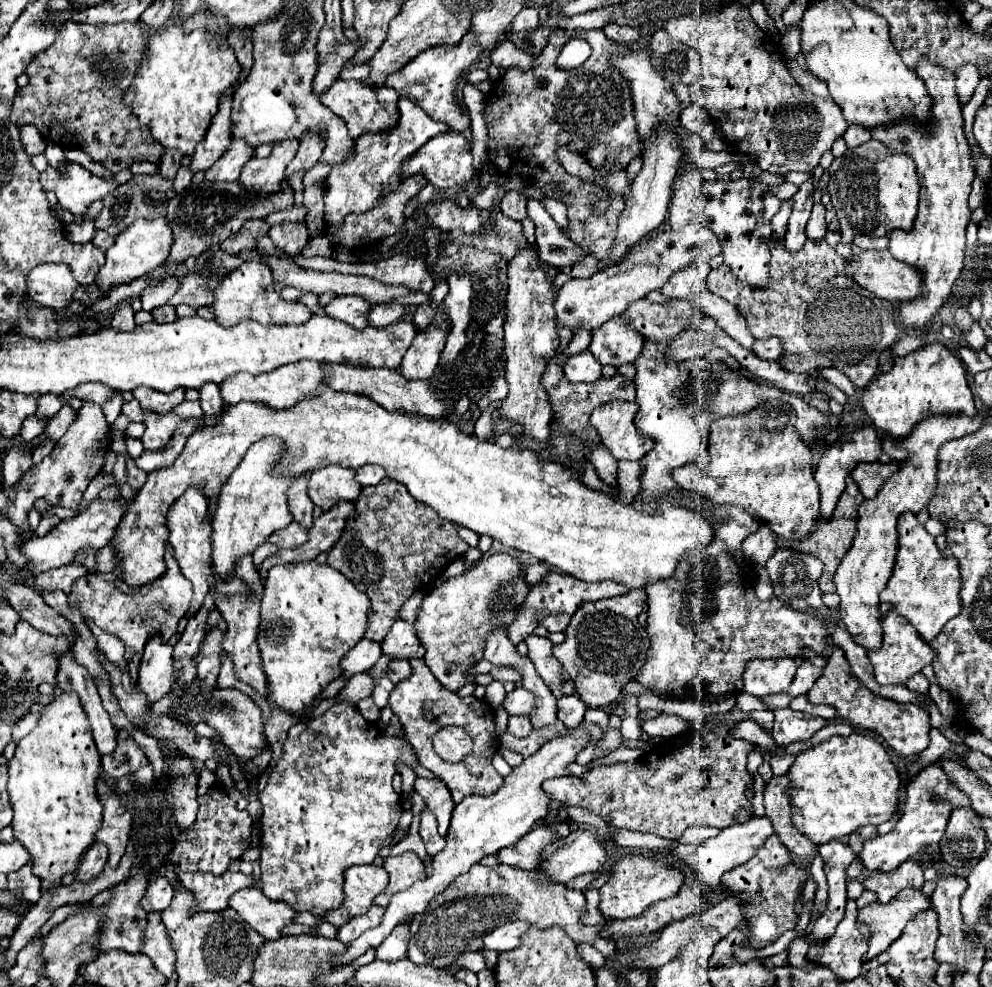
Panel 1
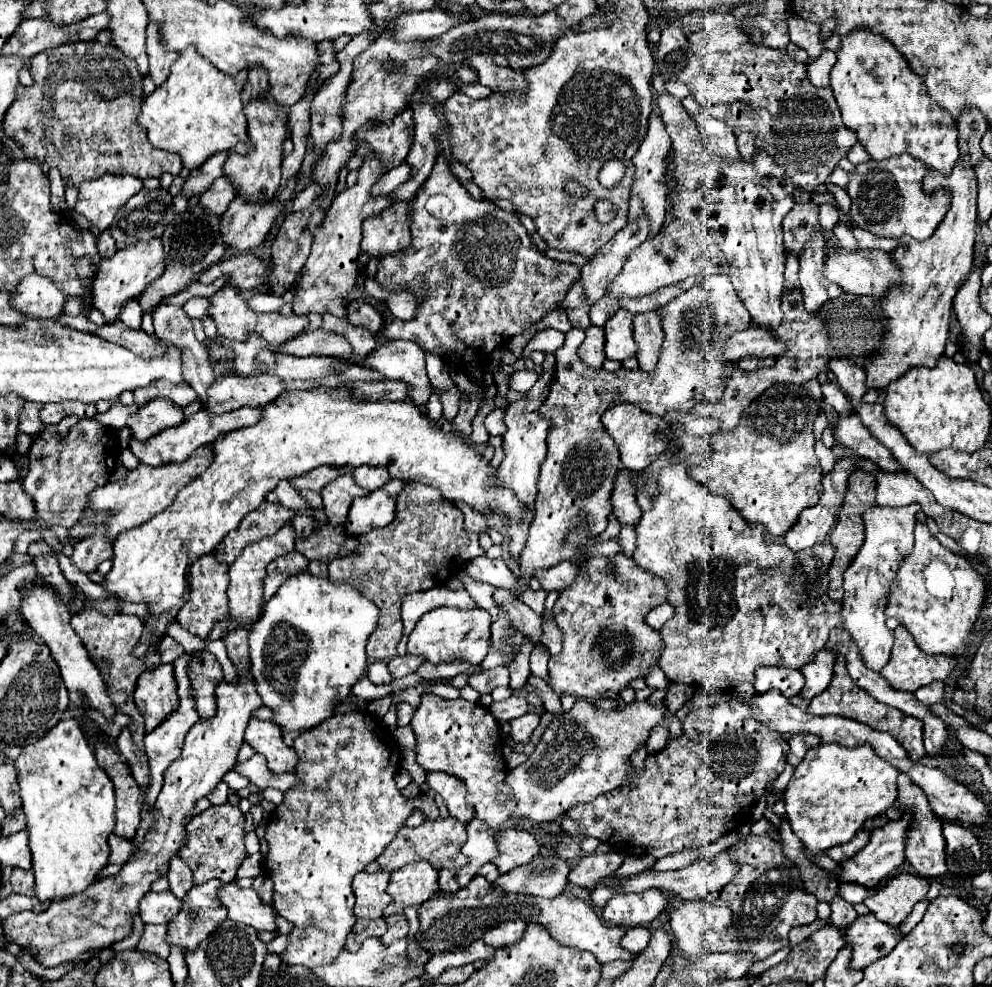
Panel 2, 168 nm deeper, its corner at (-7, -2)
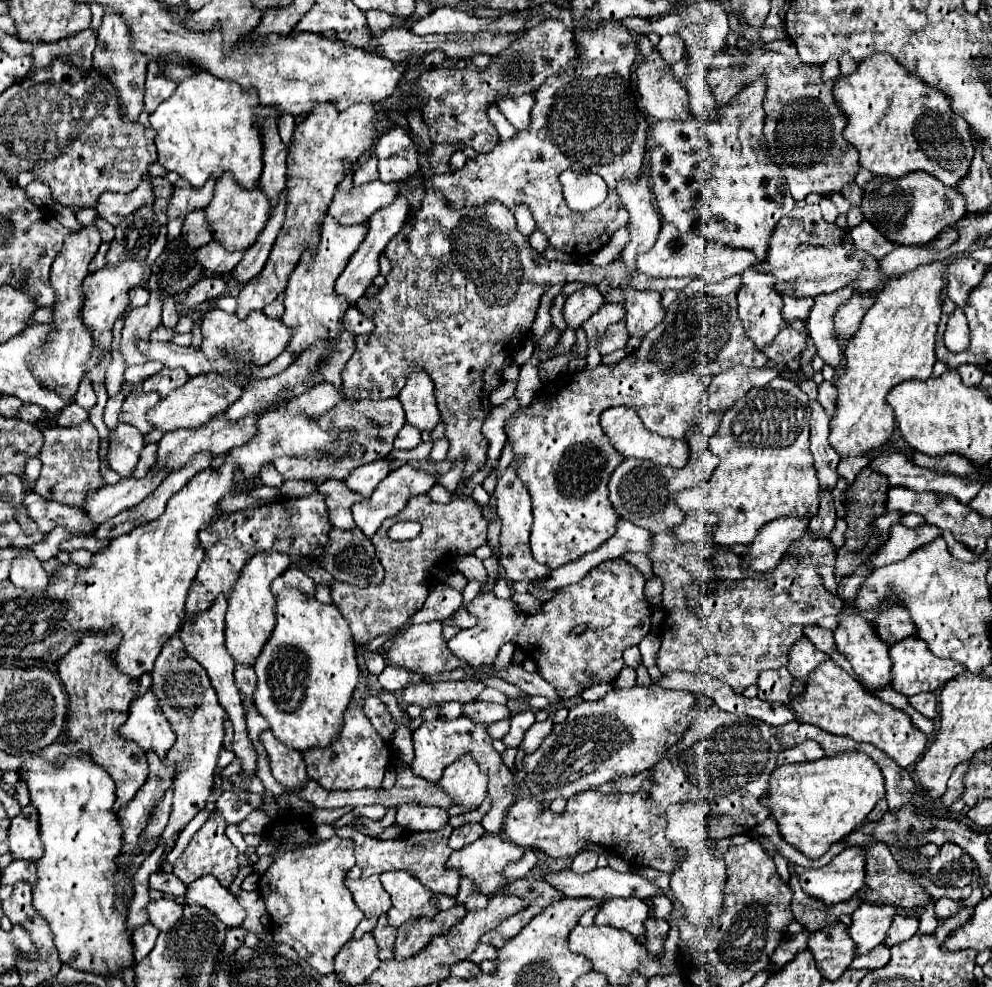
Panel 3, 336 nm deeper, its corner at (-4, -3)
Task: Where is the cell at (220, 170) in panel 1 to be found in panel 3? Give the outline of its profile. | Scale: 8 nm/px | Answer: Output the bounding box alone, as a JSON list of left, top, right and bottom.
[180,210,212,250]

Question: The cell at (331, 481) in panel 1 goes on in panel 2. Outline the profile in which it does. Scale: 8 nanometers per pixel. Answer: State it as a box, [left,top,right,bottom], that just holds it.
[321,473,369,525]

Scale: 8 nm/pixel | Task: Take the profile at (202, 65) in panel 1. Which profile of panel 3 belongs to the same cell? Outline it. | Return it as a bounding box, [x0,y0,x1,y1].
[150,72,282,188]

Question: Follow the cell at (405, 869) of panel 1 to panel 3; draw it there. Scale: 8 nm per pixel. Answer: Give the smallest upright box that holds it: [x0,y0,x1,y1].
[380,872,436,928]

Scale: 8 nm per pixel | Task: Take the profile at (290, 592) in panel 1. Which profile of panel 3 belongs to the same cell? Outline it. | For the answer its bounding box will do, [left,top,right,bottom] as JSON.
[254,590,360,752]

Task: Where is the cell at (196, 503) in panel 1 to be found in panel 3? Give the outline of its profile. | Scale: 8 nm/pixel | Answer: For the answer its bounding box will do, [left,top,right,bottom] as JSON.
[180,598,258,778]

